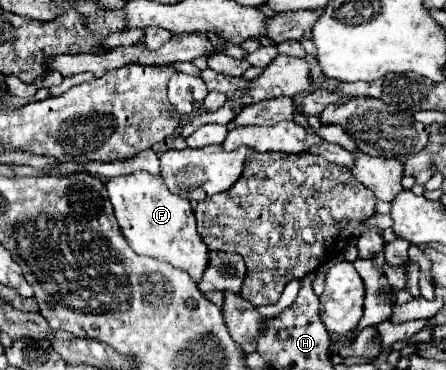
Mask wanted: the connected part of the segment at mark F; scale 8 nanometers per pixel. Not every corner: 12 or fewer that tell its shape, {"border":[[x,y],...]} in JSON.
{"border":[[148,171],[108,179],[136,253],[202,277],[190,201]]}

